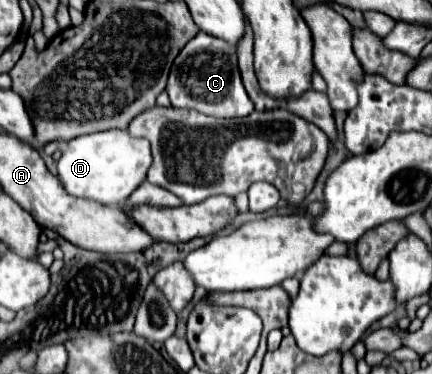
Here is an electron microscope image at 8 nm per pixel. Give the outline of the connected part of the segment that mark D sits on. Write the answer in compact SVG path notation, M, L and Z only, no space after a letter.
M102 131L70 139L62 147L62 157L56 165L58 179L66 193L84 197L102 205L122 205L132 191L146 179L152 163L150 143L146 139L130 137L128 131Z

